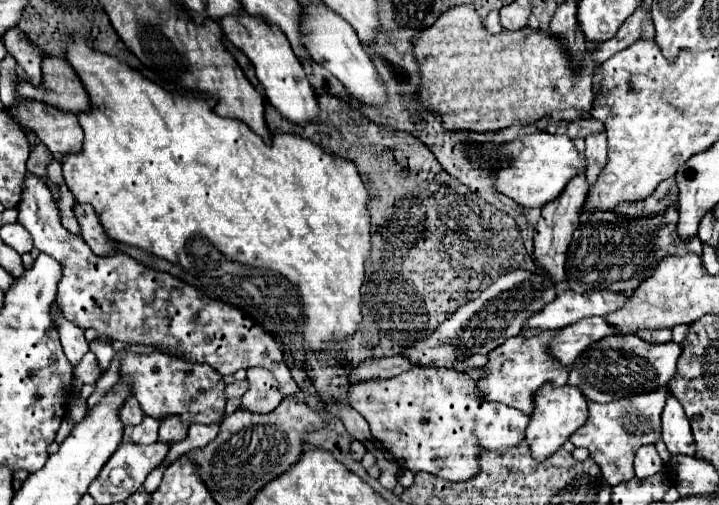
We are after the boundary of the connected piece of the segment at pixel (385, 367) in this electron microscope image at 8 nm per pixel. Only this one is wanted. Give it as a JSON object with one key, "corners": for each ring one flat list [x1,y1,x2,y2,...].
{"corners":[[396,355,396,357,386,357,380,361,366,361,360,369,354,369,350,381,368,381,368,379,386,379,386,377,394,377,406,369,412,367,422,367,412,363,408,357,404,355]]}

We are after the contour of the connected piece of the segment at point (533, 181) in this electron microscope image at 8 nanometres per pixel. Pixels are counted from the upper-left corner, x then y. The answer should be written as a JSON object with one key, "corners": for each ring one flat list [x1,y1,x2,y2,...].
{"corners":[[552,133,528,135,524,139,510,141,502,147,500,171,496,173,496,189,524,207,542,209,544,205,560,197,560,193,564,191,564,187,572,177,586,173,586,169,588,169,588,161,576,149,570,137,552,135]]}

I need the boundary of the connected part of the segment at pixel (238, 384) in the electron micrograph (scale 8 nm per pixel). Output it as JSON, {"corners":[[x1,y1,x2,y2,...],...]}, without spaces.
{"corners":[[234,381,234,383,228,383,226,389,224,389,224,395,226,399,234,399,234,397,240,397,244,391,248,389,248,381]]}

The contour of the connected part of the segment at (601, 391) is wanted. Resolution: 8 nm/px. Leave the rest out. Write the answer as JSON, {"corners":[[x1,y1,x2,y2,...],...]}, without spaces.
{"corners":[[610,335,592,343,574,361,568,385,578,387,590,401,610,403,640,393,652,393,666,387,676,377,676,361,680,357,680,345,670,343,648,343,638,335]]}

